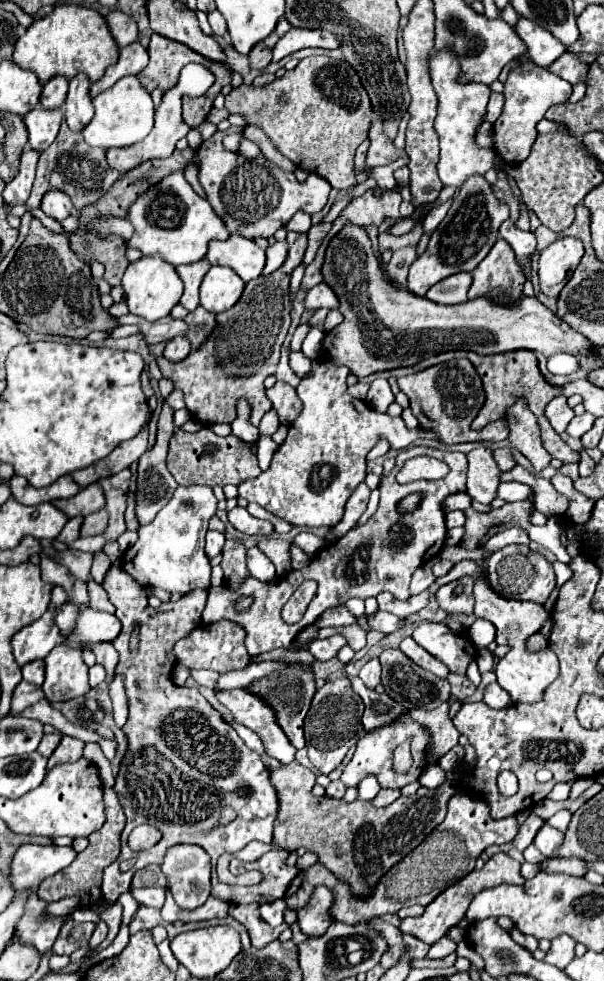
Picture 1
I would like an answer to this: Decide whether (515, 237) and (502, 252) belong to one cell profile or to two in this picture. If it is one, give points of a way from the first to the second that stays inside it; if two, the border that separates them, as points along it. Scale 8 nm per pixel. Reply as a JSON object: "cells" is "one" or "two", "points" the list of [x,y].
{"cells":"two","points":[[499,237],[506,240],[514,249],[515,259],[522,265],[527,279]]}

